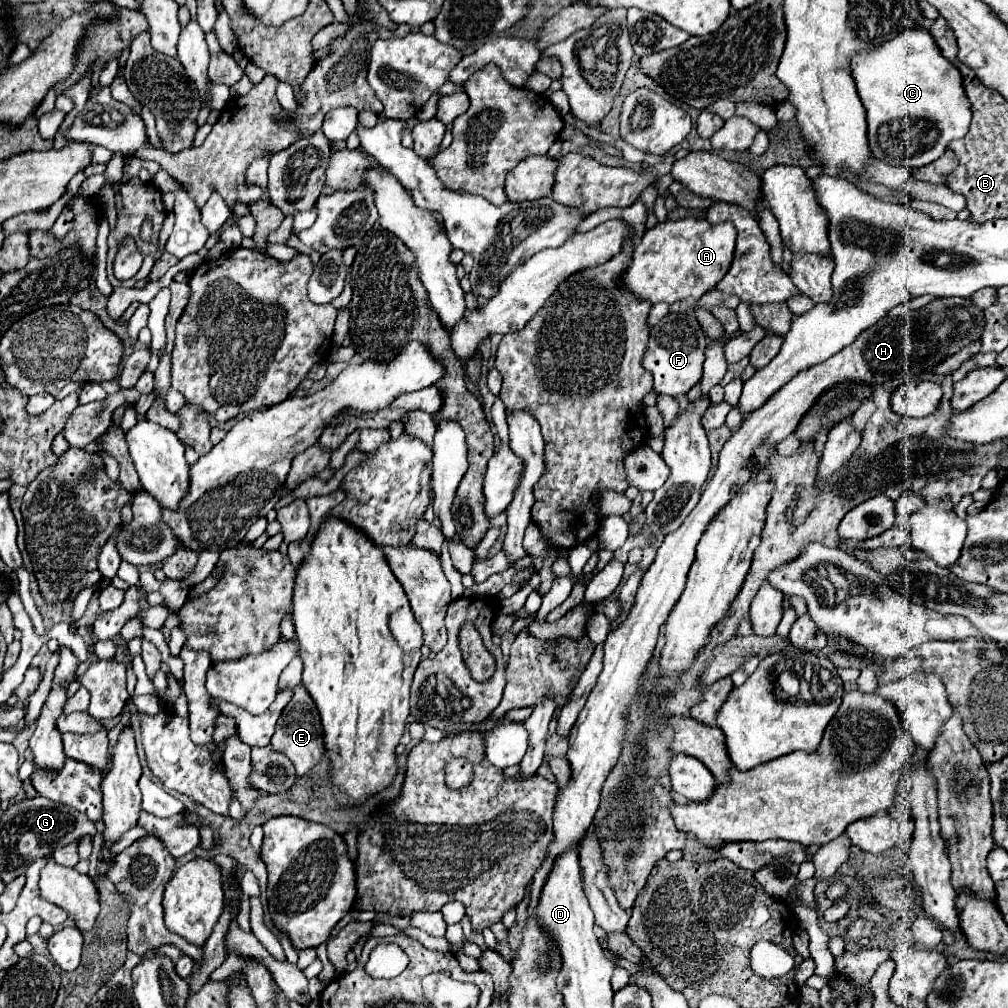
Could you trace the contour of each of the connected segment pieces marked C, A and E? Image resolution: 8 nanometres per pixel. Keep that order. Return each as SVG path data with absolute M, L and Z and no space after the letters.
M908 28L878 48L854 54L850 68L868 112L868 146L874 158L916 170L938 160L952 140L966 136L972 110L960 72L938 52L928 30Z
M686 216L682 220L666 220L646 230L640 244L634 248L632 264L622 276L622 286L640 300L674 304L678 300L698 300L710 292L728 272L736 246L736 228L732 222L710 224L700 216Z
M298 684L294 688L294 694L292 694L290 702L282 710L270 746L272 746L274 752L280 752L280 754L284 754L284 756L288 756L292 760L298 776L304 776L324 756L324 740L322 740L320 714L318 714L318 708L316 708L314 700L310 698L310 694L306 692L306 688L302 684Z

